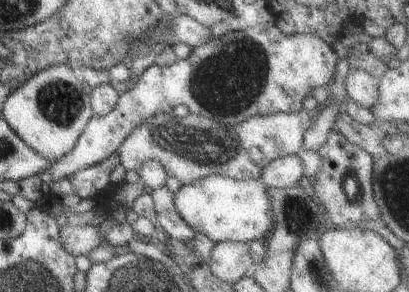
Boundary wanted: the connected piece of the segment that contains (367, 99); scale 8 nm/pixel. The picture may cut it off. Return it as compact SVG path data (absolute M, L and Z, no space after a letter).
M350 68L342 78L349 100L368 109L375 103L378 79L370 73Z

